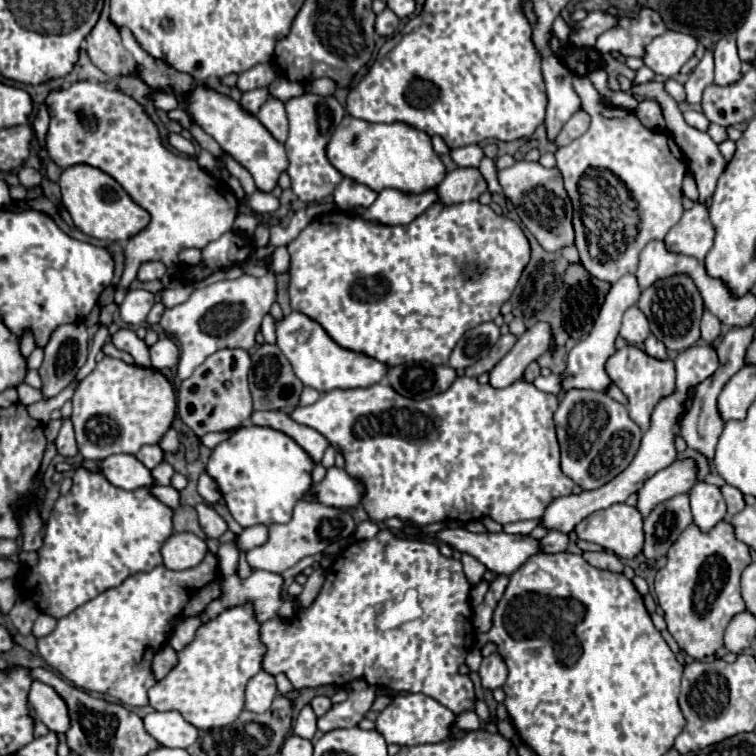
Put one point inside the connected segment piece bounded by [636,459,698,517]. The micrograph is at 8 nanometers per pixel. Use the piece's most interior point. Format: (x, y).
(678, 478)

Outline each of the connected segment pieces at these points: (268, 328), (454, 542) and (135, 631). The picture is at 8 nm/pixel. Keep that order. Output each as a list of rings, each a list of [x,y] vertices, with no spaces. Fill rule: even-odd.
[[[266,315],[264,323],[262,323],[262,335],[266,343],[274,343],[276,341],[276,321],[272,319],[272,315]]]
[[[456,527],[456,529],[442,529],[436,533],[440,543],[450,545],[452,549],[458,549],[460,553],[468,553],[472,557],[476,557],[480,563],[484,563],[490,571],[498,573],[498,575],[512,575],[528,557],[538,553],[538,541],[528,537],[528,535],[508,535],[508,533],[472,533],[464,527]]]
[[[208,551],[200,565],[186,571],[170,571],[160,565],[152,571],[142,571],[124,579],[120,587],[110,587],[108,591],[102,591],[98,597],[90,599],[70,615],[62,617],[50,635],[38,639],[38,653],[50,667],[54,667],[78,689],[110,695],[128,707],[144,707],[148,705],[148,689],[158,683],[152,671],[152,659],[162,649],[162,645],[166,645],[176,623],[180,619],[200,615],[210,601],[220,597],[222,573],[218,567],[218,557],[214,553]]]

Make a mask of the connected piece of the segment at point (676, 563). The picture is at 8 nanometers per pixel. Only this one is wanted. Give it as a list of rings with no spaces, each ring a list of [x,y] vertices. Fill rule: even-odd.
[[[720,521],[710,533],[700,533],[700,529],[696,525],[690,525],[680,535],[680,539],[670,547],[666,567],[656,573],[654,591],[658,597],[658,605],[664,611],[666,627],[668,627],[670,635],[676,639],[678,647],[686,655],[702,661],[702,659],[714,655],[718,649],[722,649],[722,637],[724,637],[728,623],[732,621],[734,615],[744,611],[744,601],[740,595],[740,575],[742,575],[744,567],[750,565],[750,561],[752,559],[750,559],[748,545],[740,543],[734,537],[734,529],[728,521]]]

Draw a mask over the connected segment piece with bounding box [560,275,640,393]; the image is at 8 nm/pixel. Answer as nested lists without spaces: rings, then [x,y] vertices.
[[[626,275],[626,277],[618,279],[612,285],[612,289],[606,295],[606,301],[604,301],[604,305],[600,309],[600,315],[598,315],[598,319],[596,319],[596,323],[594,323],[594,327],[590,331],[590,335],[586,339],[582,339],[580,343],[576,343],[568,353],[566,369],[560,373],[562,393],[566,393],[570,389],[594,389],[594,391],[600,391],[600,393],[608,391],[608,387],[612,385],[612,379],[606,373],[606,361],[616,353],[614,341],[618,337],[618,331],[620,331],[622,315],[624,315],[624,311],[628,307],[638,303],[638,297],[640,297],[640,287],[638,287],[634,275]]]

